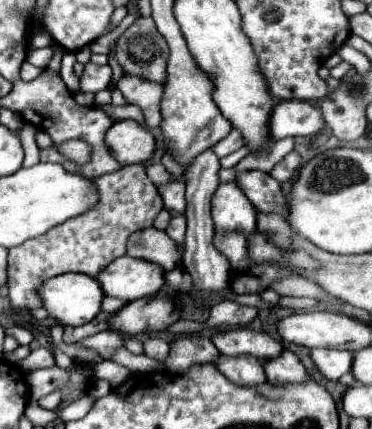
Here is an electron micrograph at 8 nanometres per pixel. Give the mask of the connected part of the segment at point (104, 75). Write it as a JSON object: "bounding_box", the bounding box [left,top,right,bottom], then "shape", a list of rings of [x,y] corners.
{"bounding_box":[80,64,112,92],"shape":[[[86,64],[84,74],[80,76],[80,90],[90,90],[90,92],[100,92],[104,90],[112,80],[112,68],[106,66],[96,66],[96,64]]]}

